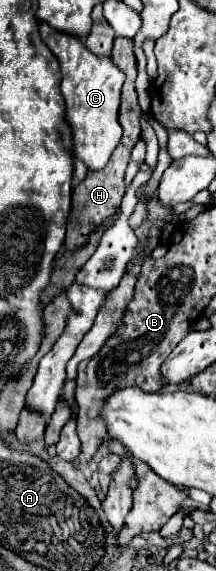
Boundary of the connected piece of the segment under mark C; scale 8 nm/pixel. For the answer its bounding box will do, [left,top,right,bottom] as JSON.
[40,23,124,169]

